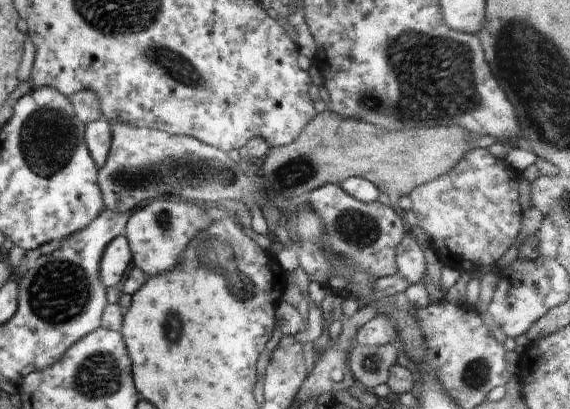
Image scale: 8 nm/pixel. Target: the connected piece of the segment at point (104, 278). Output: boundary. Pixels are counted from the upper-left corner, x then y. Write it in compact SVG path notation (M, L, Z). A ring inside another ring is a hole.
M123 235L105 247L100 263L101 283L105 288L120 287L132 264L132 252Z

